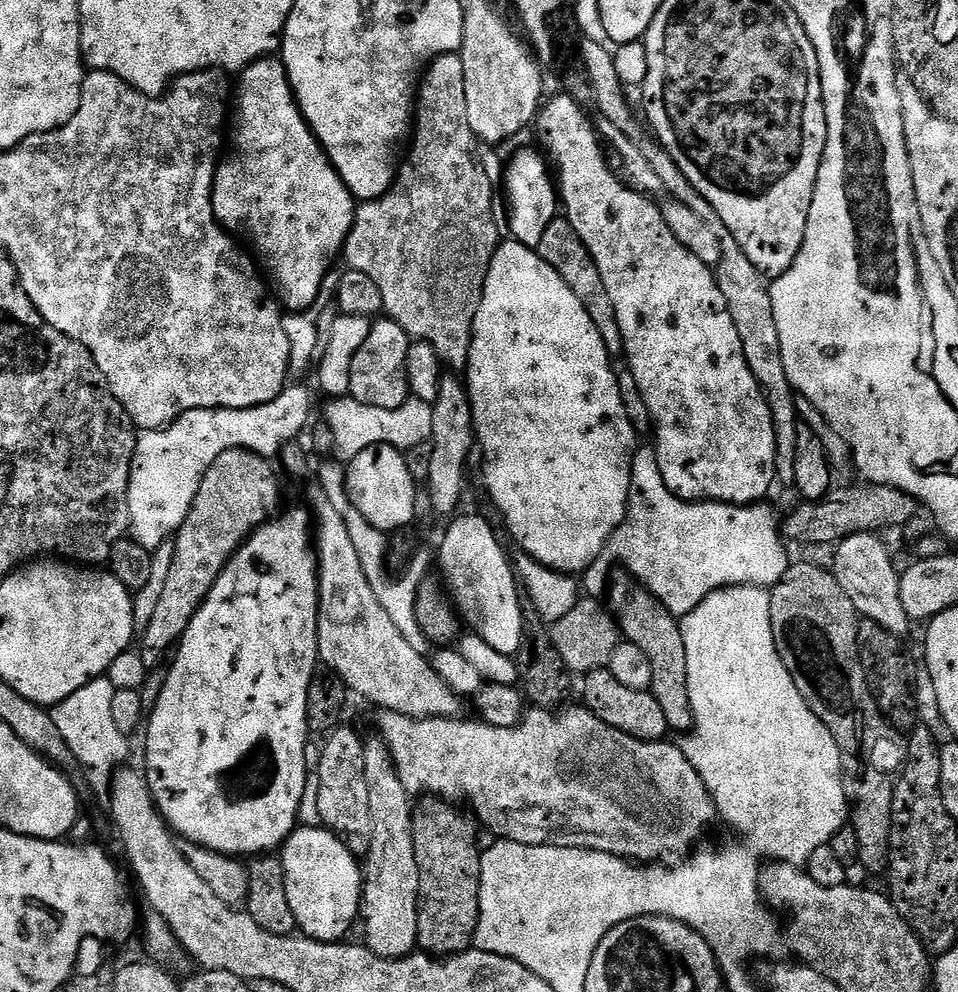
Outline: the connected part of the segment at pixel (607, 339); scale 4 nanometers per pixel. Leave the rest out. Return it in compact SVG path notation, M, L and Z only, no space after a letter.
M558 216L551 222L544 232L544 237L542 237L537 252L543 261L553 266L558 274L562 275L562 280L574 291L578 300L582 302L582 306L586 307L586 312L592 317L594 326L598 328L599 334L602 335L602 342L606 346L609 356L613 358L621 357L624 353L624 339L622 338L621 327L618 326L614 304L606 291L597 263L594 262L593 256L578 236L578 232L568 222L567 217Z

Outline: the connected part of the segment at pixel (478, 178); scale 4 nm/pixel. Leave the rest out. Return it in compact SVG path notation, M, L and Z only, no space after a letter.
M459 54L440 56L428 65L418 85L418 95L415 97L414 104L412 149L410 149L410 144L406 152L406 159L399 165L396 181L392 183L392 189L385 196L379 196L377 200L361 203L357 207L354 226L344 243L342 260L345 260L343 263L349 269L366 274L378 286L379 293L382 294L382 306L384 308L382 312L387 319L398 322L398 326L402 326L402 330L406 330L406 334L413 341L421 340L430 346L434 346L434 350L440 356L441 361L447 367L448 364L452 367L449 369L464 370L467 369L468 359L470 358L474 318L478 314L478 306L482 306L482 294L486 286L486 278L490 274L490 262L502 243L502 237L500 237L500 224L496 221L496 204L492 201L496 196L495 190L492 189L495 188L494 182L486 174L486 166L482 166L478 141L474 130L470 130L470 117L466 106L466 74L462 74L462 58Z

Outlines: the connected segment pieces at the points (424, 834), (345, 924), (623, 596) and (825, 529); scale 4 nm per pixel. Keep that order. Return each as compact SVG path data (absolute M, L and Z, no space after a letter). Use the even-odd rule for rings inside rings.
M424 796L423 799L415 805L412 813L412 833L414 834L414 858L418 858L418 945L423 951L437 957L456 956L460 952L469 951L473 947L478 930L478 914L480 913L480 853L482 843L476 837L476 828L478 824L467 811L463 812L463 807L457 806L453 801L444 800L440 796Z
M300 826L284 841L282 859L286 898L290 898L297 929L309 940L343 941L362 912L362 868L357 857L335 832L323 826Z
M613 571L610 577L611 611L614 613L623 636L629 644L638 646L650 658L654 670L651 691L658 698L658 707L666 713L666 722L673 733L688 734L695 729L694 706L690 706L688 671L686 670L686 642L682 642L680 620L673 616L658 598L635 583L627 571Z
M860 482L857 488L840 488L828 493L823 500L815 502L804 502L796 508L788 517L782 520L782 535L785 541L796 544L829 544L835 546L840 541L853 536L854 534L862 534L863 532L883 533L883 528L904 528L916 516L916 508L918 509L918 501L910 494L906 494L897 488L890 486L882 486L871 482Z

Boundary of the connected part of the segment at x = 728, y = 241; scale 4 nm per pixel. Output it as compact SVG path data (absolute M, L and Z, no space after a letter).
M641 143L640 148L655 173L662 178L664 192L671 199L690 206L690 210L694 210L698 218L702 218L712 229L720 233L722 258L714 268L716 281L728 303L730 318L734 318L734 326L738 326L738 338L742 338L742 354L746 354L746 362L770 406L776 439L777 481L781 485L784 483L786 486L792 486L794 485L794 453L798 446L801 418L798 410L795 409L795 398L798 393L786 374L786 366L782 366L782 346L778 342L778 326L774 322L774 306L769 281L756 269L754 262L750 262L750 258L742 254L742 246L738 246L738 242L734 242L734 238L724 231L724 223L722 218L718 218L714 206L710 206L706 198L696 193L694 186L682 174L682 170L678 170L674 158L670 158L670 154L660 147L659 143L651 143Z

